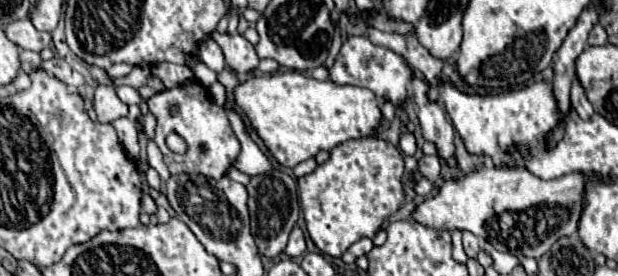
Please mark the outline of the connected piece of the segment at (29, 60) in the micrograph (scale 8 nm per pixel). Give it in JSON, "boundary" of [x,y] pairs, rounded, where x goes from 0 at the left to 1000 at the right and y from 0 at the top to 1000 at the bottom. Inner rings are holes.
{"boundary":[[[37,181],[32,188],[31,203],[34,239],[37,239],[37,254],[40,254],[40,261],[53,261],[53,254],[60,254],[70,225],[65,196],[53,185]]]}

